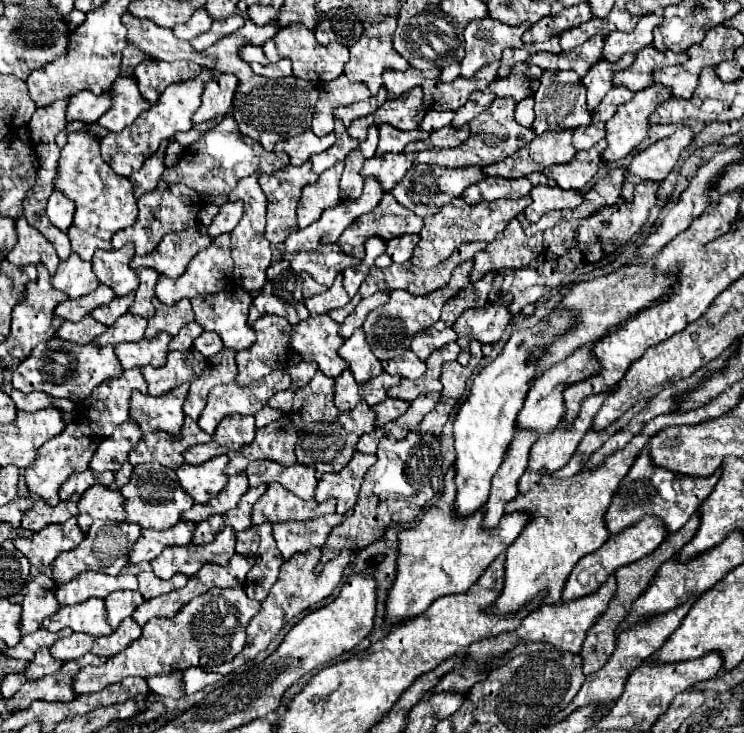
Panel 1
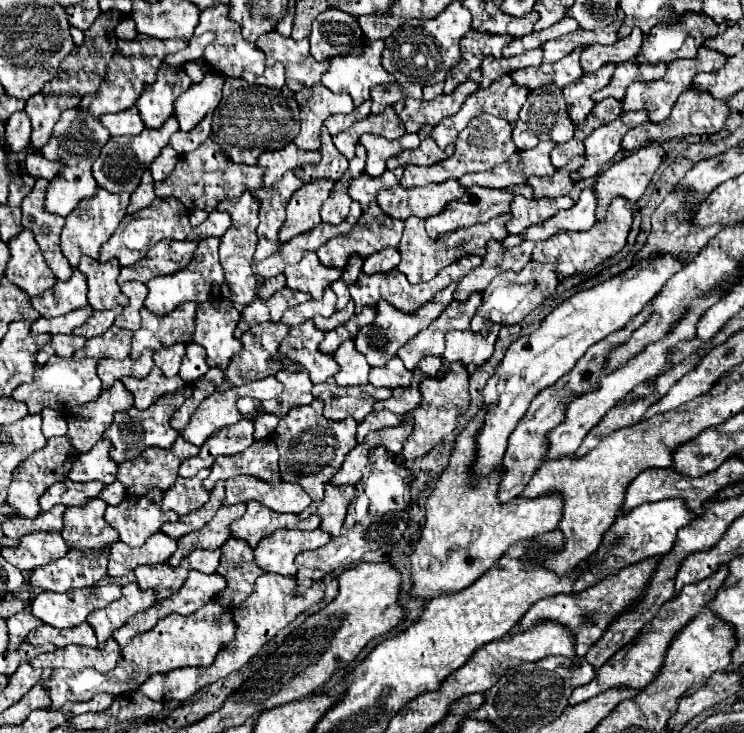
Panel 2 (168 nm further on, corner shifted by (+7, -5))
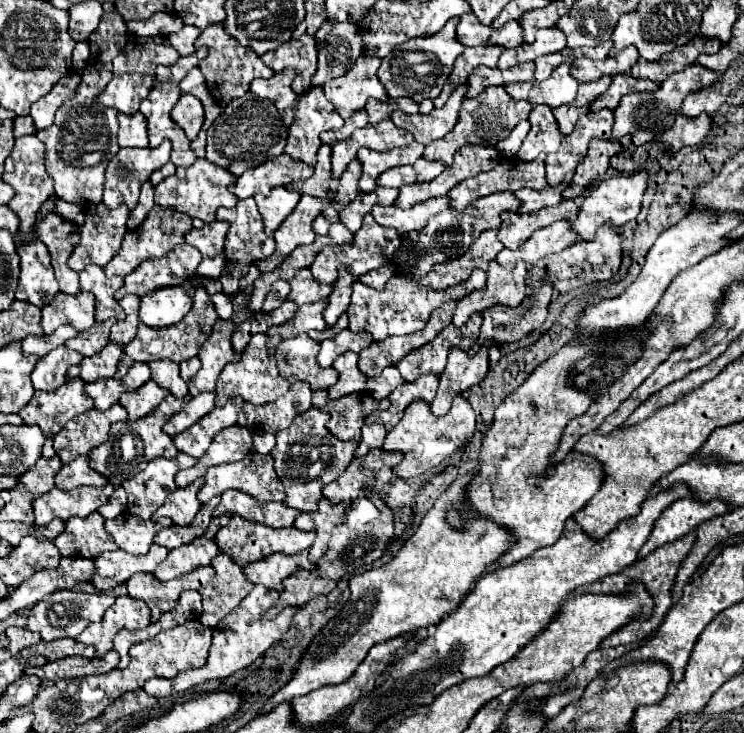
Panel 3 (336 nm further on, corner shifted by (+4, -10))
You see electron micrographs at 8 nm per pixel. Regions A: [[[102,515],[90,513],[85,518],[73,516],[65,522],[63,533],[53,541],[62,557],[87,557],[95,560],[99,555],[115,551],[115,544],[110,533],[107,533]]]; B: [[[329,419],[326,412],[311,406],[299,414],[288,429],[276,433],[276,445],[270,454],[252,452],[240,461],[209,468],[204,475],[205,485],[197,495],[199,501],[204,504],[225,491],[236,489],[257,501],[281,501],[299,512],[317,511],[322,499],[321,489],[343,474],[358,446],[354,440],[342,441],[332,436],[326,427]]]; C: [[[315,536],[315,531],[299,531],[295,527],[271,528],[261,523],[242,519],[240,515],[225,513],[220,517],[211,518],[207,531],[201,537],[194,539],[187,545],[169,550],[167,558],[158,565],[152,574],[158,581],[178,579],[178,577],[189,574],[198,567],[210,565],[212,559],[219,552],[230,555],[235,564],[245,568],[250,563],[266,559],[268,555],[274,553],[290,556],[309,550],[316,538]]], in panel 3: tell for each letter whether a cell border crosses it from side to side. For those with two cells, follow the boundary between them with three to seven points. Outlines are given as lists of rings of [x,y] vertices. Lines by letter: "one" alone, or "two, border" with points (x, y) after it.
A: one
B: two, border (270, 454), (273, 459), (274, 470), (284, 490), (283, 501)
C: two, border (232, 514), (216, 533), (215, 544), (219, 551)

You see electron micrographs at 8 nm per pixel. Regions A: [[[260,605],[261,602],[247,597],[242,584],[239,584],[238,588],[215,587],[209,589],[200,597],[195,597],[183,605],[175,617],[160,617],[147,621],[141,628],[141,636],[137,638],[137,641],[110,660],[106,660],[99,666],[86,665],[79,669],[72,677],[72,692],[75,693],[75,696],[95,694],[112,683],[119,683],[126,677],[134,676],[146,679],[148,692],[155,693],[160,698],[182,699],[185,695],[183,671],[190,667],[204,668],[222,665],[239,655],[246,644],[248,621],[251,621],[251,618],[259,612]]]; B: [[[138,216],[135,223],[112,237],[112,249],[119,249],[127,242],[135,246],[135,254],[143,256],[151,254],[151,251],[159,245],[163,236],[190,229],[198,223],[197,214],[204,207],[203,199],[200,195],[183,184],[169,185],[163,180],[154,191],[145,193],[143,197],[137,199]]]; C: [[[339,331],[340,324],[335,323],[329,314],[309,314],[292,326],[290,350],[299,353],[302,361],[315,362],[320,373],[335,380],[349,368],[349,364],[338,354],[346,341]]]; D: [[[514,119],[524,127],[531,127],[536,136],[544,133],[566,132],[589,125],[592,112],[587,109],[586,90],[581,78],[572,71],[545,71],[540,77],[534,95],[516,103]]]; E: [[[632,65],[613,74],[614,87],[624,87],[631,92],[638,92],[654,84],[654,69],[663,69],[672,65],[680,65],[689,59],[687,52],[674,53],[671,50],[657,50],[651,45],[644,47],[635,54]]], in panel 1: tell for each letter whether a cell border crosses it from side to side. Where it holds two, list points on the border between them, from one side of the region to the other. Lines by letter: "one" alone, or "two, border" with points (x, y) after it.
A: two, border (182, 671), (172, 670), (166, 674), (151, 675), (146, 680)
B: one
C: one
D: two, border (533, 95), (534, 118), (530, 126)
E: one

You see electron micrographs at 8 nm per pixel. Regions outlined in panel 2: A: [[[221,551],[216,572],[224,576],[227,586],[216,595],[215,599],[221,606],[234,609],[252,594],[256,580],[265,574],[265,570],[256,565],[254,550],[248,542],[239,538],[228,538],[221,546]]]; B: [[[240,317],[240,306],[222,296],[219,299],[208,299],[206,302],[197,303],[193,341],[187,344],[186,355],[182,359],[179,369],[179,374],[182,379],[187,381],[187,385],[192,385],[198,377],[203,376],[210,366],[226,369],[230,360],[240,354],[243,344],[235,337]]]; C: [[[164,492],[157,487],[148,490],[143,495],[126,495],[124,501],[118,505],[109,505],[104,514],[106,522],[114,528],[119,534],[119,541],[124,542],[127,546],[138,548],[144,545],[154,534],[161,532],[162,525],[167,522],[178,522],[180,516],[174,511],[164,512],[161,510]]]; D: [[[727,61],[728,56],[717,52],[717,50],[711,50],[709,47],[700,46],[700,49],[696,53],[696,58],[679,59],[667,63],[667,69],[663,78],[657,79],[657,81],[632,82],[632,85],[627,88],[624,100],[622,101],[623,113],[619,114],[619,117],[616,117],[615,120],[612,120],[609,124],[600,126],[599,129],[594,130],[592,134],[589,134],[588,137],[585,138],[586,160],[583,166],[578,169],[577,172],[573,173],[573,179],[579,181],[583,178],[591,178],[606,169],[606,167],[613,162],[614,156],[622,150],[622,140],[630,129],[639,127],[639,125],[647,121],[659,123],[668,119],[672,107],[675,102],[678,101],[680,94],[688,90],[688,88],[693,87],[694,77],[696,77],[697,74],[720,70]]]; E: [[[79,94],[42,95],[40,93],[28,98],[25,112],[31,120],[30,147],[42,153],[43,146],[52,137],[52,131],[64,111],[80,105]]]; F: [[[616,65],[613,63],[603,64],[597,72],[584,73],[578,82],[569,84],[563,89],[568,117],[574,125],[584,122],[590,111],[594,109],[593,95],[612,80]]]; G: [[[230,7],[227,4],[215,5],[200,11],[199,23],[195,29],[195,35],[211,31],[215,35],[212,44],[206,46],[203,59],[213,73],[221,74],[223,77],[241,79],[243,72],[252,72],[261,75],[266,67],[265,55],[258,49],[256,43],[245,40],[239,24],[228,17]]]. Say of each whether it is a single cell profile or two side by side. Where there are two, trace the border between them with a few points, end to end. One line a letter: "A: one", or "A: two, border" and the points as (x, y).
A: one
B: two, border (192, 341), (204, 348), (205, 360), (209, 366)
C: one
D: two, border (623, 113), (631, 109), (642, 108), (647, 112), (649, 120)
E: one
F: one
G: one

